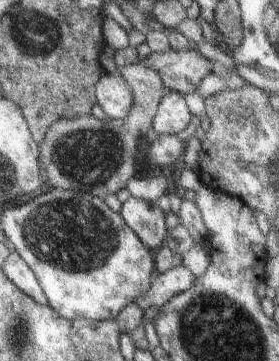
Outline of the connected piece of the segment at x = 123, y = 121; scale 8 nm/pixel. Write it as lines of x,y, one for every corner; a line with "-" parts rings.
142,61
123,66
119,71
132,91
133,105
129,113
119,119
98,119
93,114
79,115
75,119
61,116
51,123
38,144
39,171
45,179
45,189
82,191
105,199
142,174
137,157
140,139
151,130
159,102
170,89
163,85
161,76

